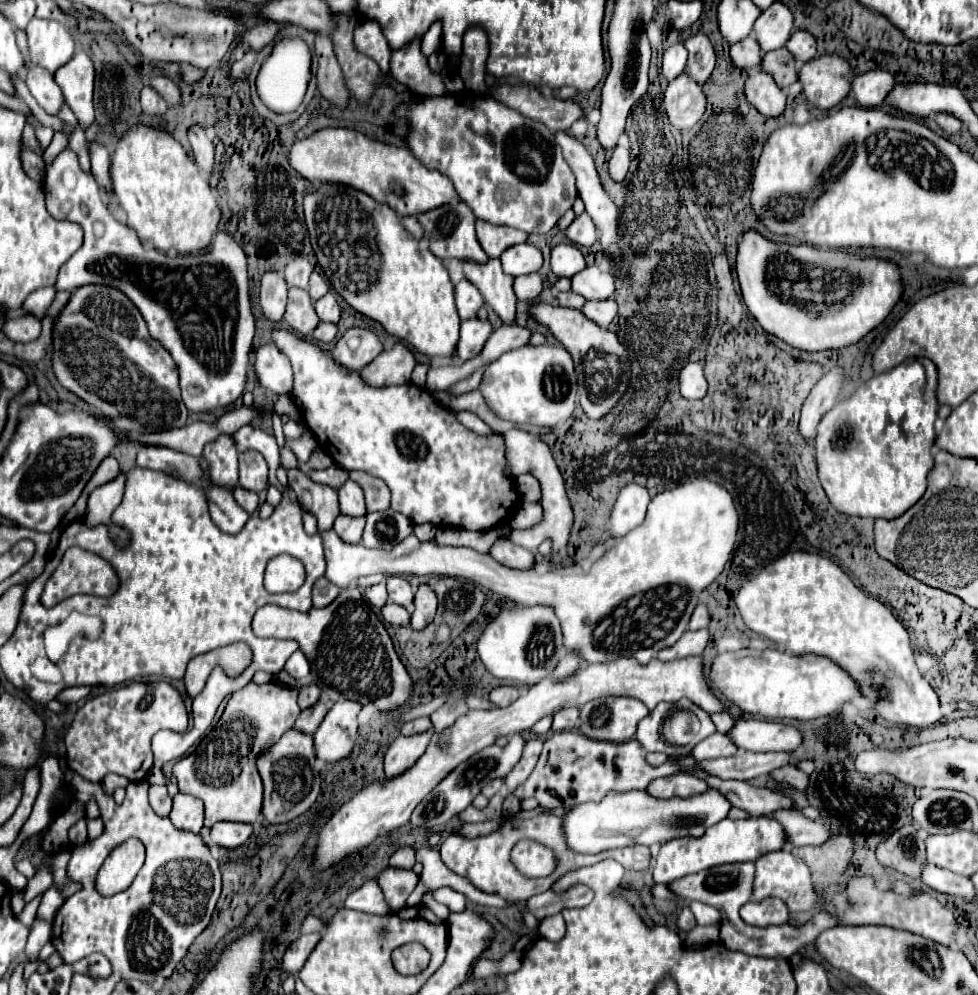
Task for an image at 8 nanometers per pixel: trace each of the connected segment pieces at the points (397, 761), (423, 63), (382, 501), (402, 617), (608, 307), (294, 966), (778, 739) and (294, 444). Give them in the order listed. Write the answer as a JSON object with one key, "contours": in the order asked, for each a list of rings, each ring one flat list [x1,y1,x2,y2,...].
{"contours":[[[425,731,411,737,399,735,385,755,385,775,393,777,407,771,425,753,431,735,433,731]],[[415,41,413,45,407,45,407,49,399,49,394,51,390,59,390,74,403,85,407,85,411,89,411,93,423,93,429,97,441,97,447,95,447,89,443,85,441,75,433,73,427,65,427,57,421,53,421,41]],[[353,471,351,479,355,479,359,483,359,487,365,493,365,503,367,503,367,513,371,511,383,511,389,507,389,489,381,479,375,479,367,473,361,471]],[[387,603,383,609,381,609,381,615,387,623,391,623,393,627,401,627,401,625,409,625,411,621,411,615,405,607,399,607,395,603]],[[607,299,607,301,587,301,585,307,581,309,587,317,591,317,593,321,597,321,597,325,601,327,609,327,611,321,617,315,617,301,615,299]],[[309,933,309,935,299,935,297,941,293,941,289,945,289,949,285,951,283,957,283,971,285,973,297,973,303,963,307,961,307,957,311,955,311,951,315,949,315,945,319,943,321,935,319,933]],[[737,721,729,731,733,743,747,751,795,751,803,745,799,729,777,721]],[[299,421,299,423,305,427,303,435,297,437,297,439,289,439,289,437,285,437,285,445,297,455,297,459,299,459,301,463,305,463,305,461,309,459,309,455,313,453,313,449,317,447,317,441,315,441,315,435,311,433,311,429,309,429,303,421]]]}

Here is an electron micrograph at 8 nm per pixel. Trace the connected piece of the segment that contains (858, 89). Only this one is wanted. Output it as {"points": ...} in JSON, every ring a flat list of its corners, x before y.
{"points":[[873,69,853,79,851,91,861,107,879,107,887,99,887,93,895,85,895,79,885,69]]}

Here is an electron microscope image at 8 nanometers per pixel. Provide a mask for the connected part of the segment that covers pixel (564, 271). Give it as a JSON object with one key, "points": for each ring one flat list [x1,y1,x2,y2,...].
{"points":[[557,245,551,251,551,271,557,277,573,277,585,269,585,257,575,245]]}

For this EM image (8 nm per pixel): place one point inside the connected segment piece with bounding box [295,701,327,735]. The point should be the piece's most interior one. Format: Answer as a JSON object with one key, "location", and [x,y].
{"location":[308,721]}

